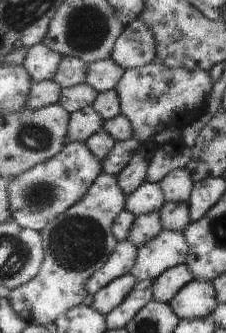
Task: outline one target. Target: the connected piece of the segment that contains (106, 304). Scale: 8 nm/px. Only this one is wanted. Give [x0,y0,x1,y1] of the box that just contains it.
[93,274,139,316]

